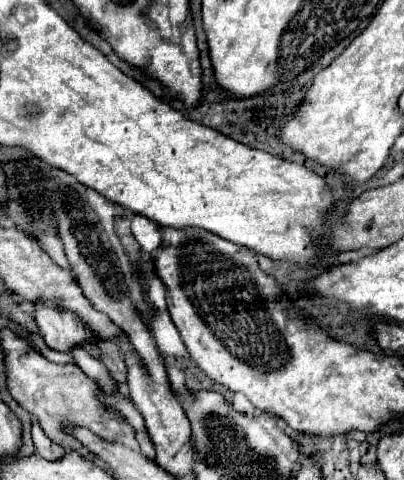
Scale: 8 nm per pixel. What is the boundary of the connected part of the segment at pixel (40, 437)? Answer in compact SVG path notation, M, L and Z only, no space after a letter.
M33 422L31 426L31 436L33 436L33 444L35 444L35 452L45 458L45 460L57 460L65 454L63 446L57 446L43 430L37 422Z

